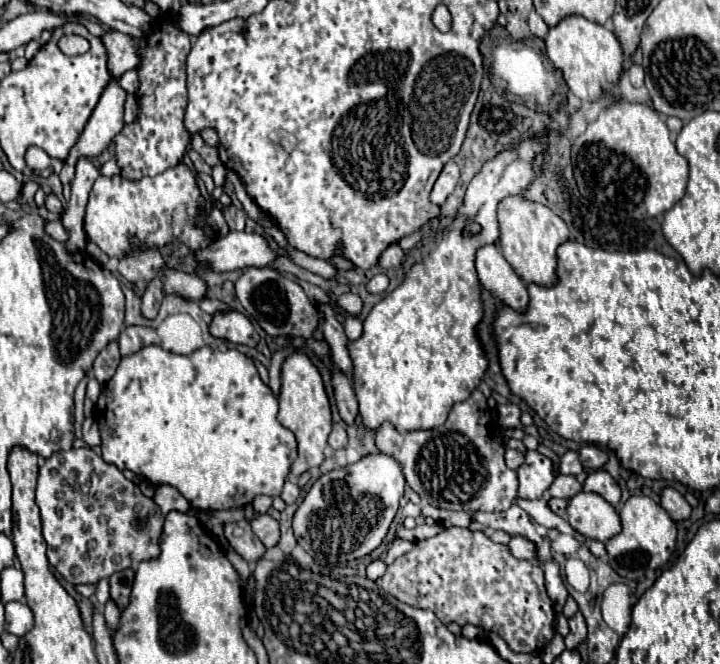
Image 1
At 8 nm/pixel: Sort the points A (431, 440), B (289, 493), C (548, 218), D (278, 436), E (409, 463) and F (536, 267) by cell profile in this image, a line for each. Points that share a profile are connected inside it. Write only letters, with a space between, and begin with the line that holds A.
A E
B
C F
D

